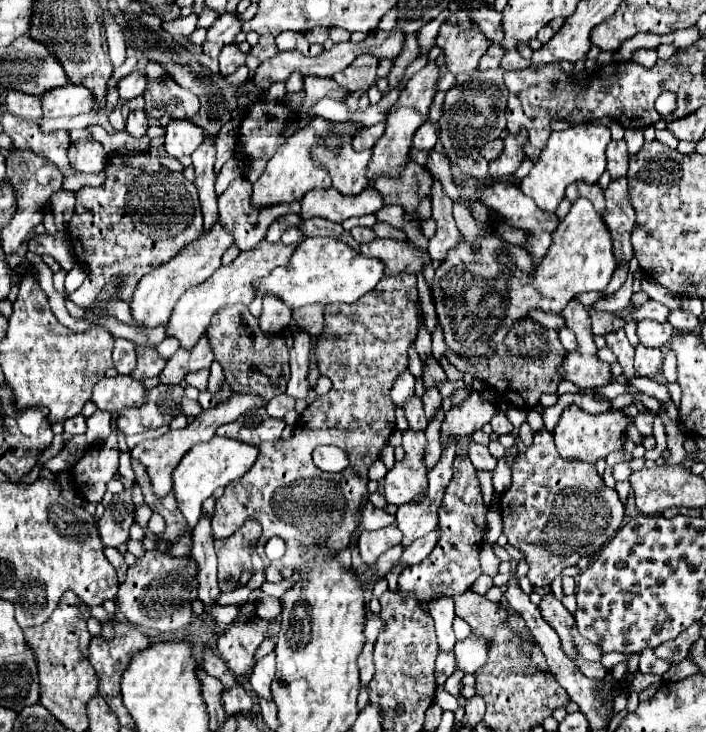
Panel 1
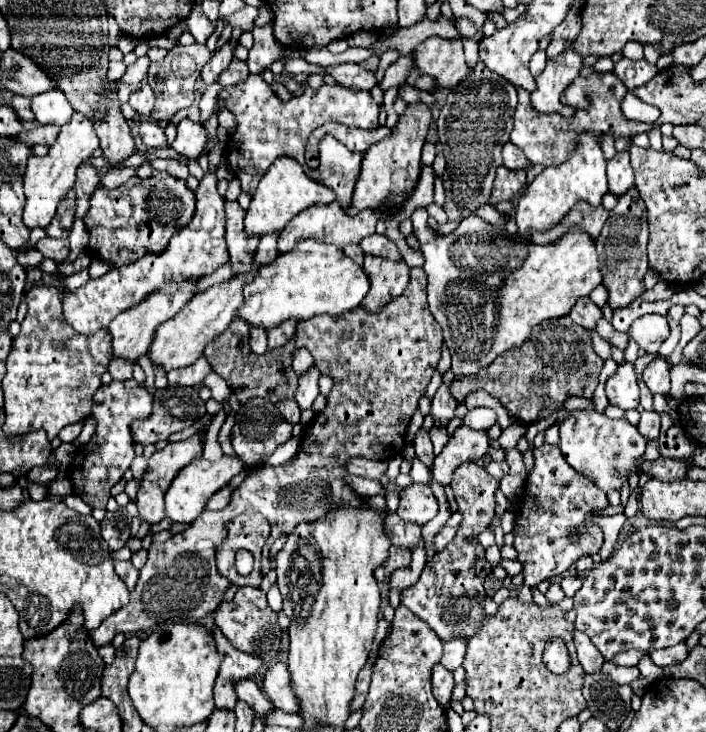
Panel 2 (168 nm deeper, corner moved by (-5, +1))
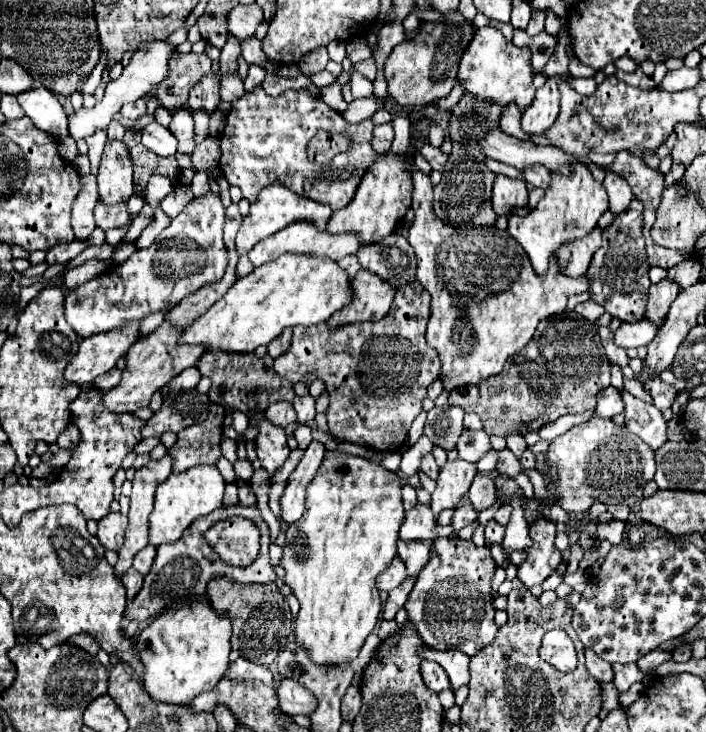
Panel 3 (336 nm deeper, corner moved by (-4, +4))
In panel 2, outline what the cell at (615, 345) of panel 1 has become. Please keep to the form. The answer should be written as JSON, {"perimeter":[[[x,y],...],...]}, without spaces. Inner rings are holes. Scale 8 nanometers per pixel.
{"perimeter":[[[626,362],[618,366],[618,372],[606,380],[606,396],[612,406],[618,406],[622,410],[638,408],[640,388],[632,364]]]}

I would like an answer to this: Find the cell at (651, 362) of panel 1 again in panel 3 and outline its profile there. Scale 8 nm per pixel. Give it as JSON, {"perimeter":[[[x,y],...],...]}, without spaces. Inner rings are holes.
{"perimeter":[[[661,377],[647,379],[643,387],[645,387],[645,391],[653,397],[655,407],[657,407],[657,409],[661,409],[661,411],[663,411],[663,409],[667,409],[667,407],[671,407],[671,403],[673,403],[673,399],[675,399],[675,395],[677,395],[675,387],[671,387],[669,383],[661,381]]]}

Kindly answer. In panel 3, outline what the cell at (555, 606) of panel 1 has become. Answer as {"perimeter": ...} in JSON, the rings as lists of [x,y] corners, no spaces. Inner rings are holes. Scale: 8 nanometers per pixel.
{"perimeter":[[[585,649],[585,659],[587,659],[587,671],[601,683],[607,683],[613,679],[613,671],[611,671],[611,665],[605,663],[601,657],[593,655],[593,651]]]}

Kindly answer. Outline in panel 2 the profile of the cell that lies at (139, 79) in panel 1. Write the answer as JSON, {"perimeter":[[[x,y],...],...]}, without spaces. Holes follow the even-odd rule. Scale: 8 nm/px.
{"perimeter":[[[144,82],[144,88],[142,88],[140,92],[134,92],[134,94],[130,96],[128,104],[136,110],[136,114],[138,114],[138,116],[148,118],[148,116],[150,116],[150,112],[152,112],[152,108],[154,108],[154,92],[150,92],[148,84]]]}

